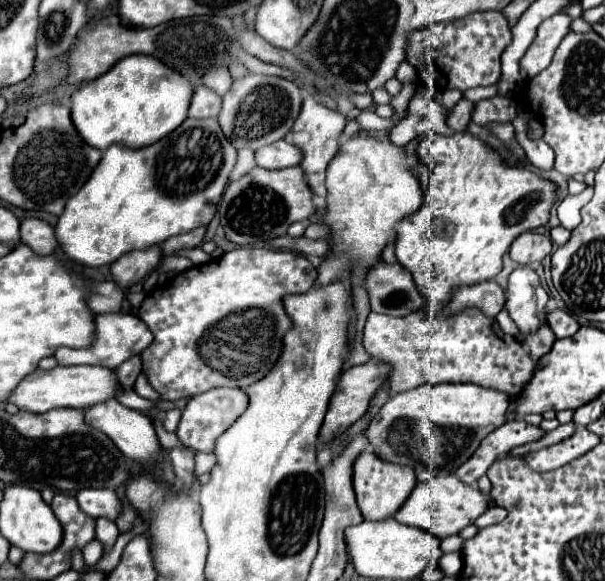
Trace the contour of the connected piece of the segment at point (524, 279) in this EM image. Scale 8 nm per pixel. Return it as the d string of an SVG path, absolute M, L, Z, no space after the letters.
M518 267L508 277L504 309L518 325L520 333L530 335L546 323L548 293L544 291L540 277L530 267Z

